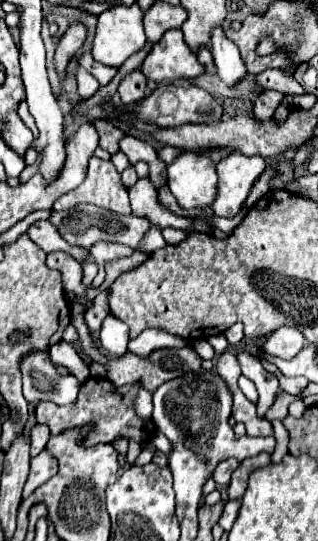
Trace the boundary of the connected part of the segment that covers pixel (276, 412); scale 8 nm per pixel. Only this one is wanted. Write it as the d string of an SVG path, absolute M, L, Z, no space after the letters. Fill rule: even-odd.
M281 393L277 399L275 399L275 403L267 409L267 413L265 413L265 419L267 421L275 421L275 419L285 419L287 417L287 405L291 403L291 401L296 401L302 399L298 396L287 395L287 393Z

